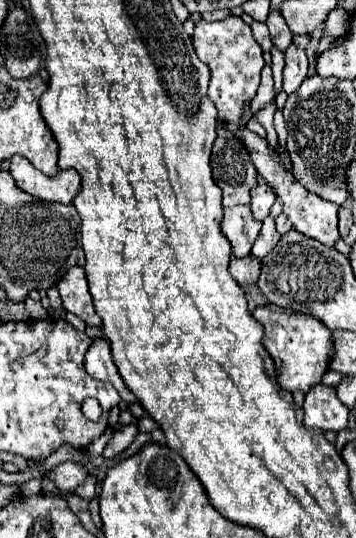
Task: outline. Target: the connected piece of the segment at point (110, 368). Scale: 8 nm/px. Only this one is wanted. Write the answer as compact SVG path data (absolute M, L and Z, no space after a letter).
M94 338L94 340L92 340L92 344L90 344L90 348L88 348L86 356L84 356L84 366L86 366L86 372L88 372L92 378L110 382L110 384L118 390L118 394L120 394L120 398L122 398L124 402L128 402L128 404L138 402L136 396L126 388L124 380L120 378L118 368L116 368L116 364L114 364L114 360L112 360L110 342L108 342L106 338Z

